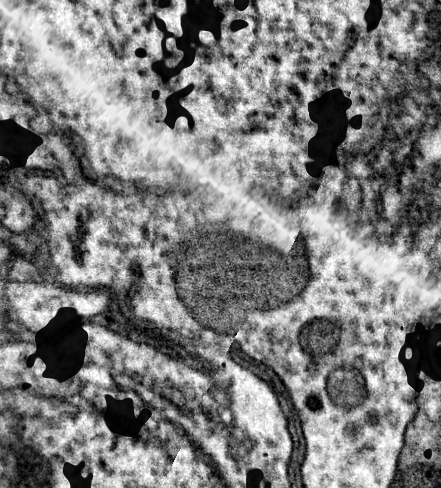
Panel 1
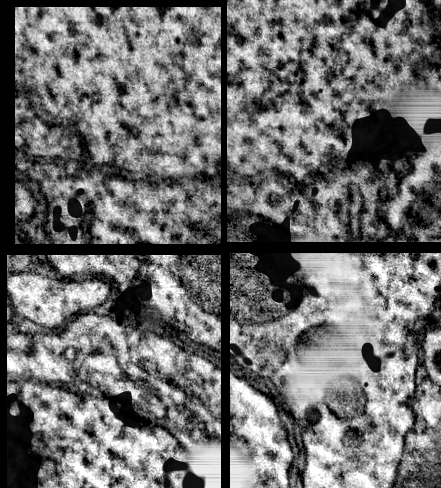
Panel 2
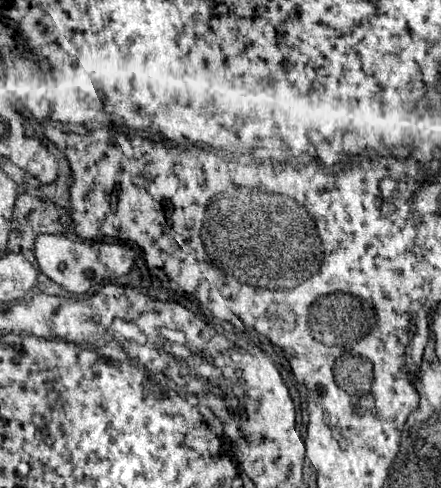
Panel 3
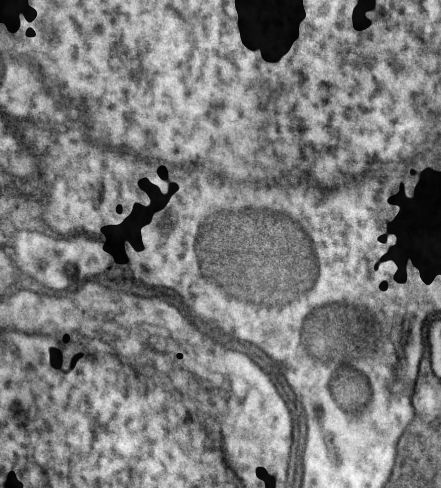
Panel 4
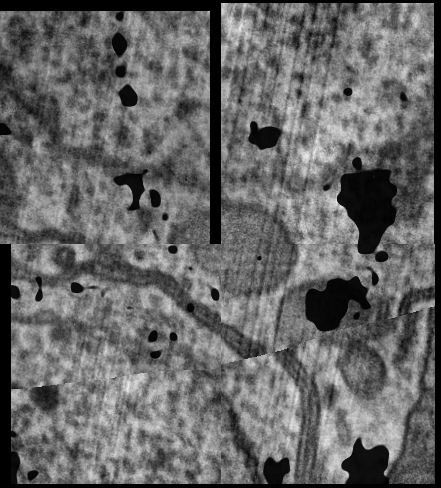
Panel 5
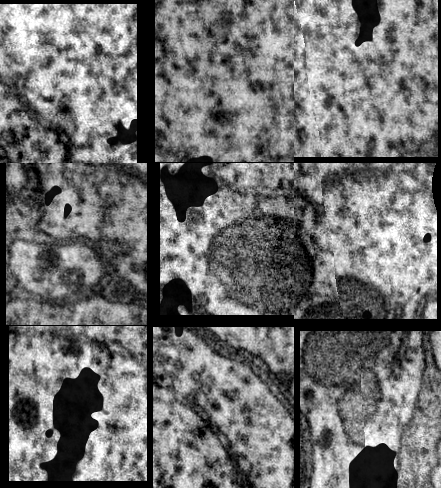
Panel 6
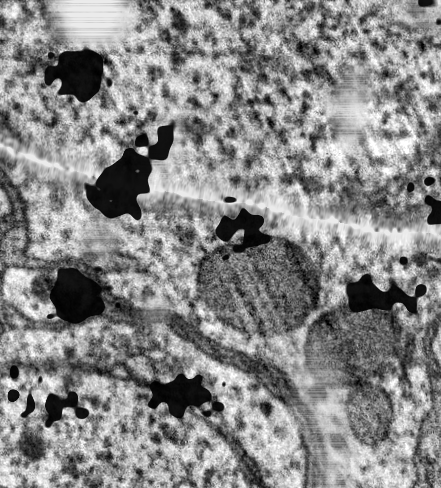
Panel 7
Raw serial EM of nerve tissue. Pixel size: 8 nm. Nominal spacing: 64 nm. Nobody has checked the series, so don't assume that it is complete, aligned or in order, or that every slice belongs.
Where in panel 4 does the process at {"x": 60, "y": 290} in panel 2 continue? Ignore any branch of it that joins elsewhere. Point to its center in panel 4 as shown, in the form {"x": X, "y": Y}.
{"x": 57, "y": 263}

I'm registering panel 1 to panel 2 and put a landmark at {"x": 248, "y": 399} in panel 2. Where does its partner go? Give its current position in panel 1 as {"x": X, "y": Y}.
{"x": 250, "y": 388}

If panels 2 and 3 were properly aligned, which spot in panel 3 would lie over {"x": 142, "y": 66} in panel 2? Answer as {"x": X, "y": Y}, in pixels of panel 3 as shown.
{"x": 152, "y": 24}

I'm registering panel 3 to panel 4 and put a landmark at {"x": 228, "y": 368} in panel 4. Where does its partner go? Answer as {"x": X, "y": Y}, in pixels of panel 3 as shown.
{"x": 245, "y": 373}

